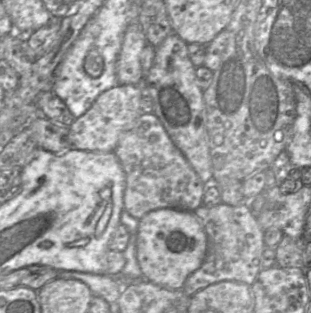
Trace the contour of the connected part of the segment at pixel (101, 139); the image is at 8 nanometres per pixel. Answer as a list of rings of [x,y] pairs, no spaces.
[[[118,85],[101,93],[82,116],[68,127],[70,147],[77,150],[113,152],[120,136],[130,130],[141,114],[143,90],[138,85]]]

